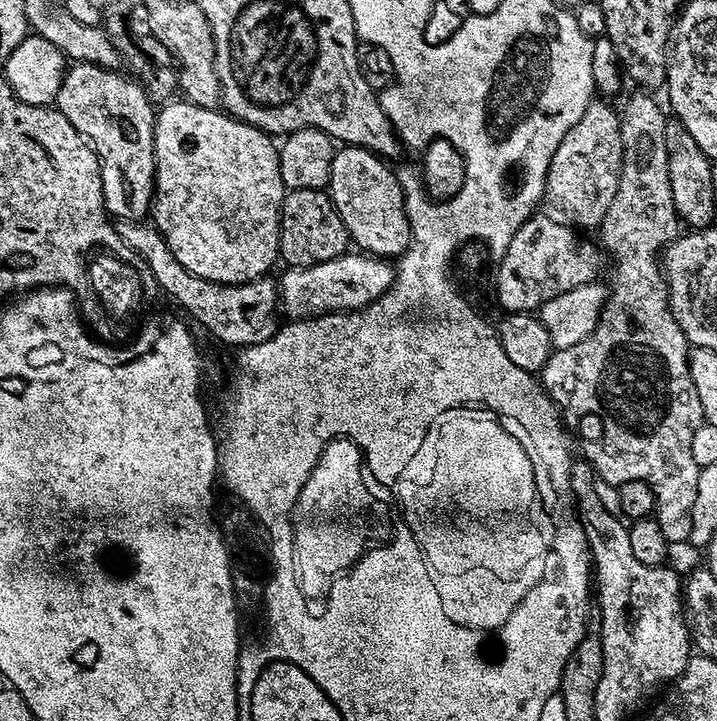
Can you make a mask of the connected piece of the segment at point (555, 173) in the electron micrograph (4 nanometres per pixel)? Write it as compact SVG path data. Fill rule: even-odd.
M593 98L588 103L582 118L570 126L566 138L558 146L552 159L552 166L548 171L548 186L546 189L547 203L552 203L560 212L565 212L567 219L577 229L599 229L603 224L610 206L614 202L614 194L618 194L618 182L624 165L624 135L620 129L620 113L607 104L607 99Z

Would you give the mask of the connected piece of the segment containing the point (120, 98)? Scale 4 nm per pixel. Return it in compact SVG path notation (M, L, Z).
M73 63L65 71L54 101L70 126L96 149L104 183L104 204L116 218L129 215L128 204L136 212L147 213L156 182L154 108L143 87L135 79L120 74L97 64Z

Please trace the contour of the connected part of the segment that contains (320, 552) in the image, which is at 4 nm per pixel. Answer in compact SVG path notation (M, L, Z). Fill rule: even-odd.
M347 438L330 440L322 450L314 470L309 472L308 481L300 488L296 509L292 512L294 574L298 590L308 601L319 601L324 595L324 587L328 585L329 577L347 572L360 555L373 547L374 542L385 539L384 527L388 524L388 508L372 493L371 487L373 488L373 485L366 475L366 464L361 457L359 446Z

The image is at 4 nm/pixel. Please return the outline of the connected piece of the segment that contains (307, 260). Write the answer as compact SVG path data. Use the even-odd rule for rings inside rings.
M294 188L285 195L280 208L280 254L279 259L289 268L305 268L318 262L330 262L345 255L350 248L350 237L338 210L332 205L332 197L318 188Z

